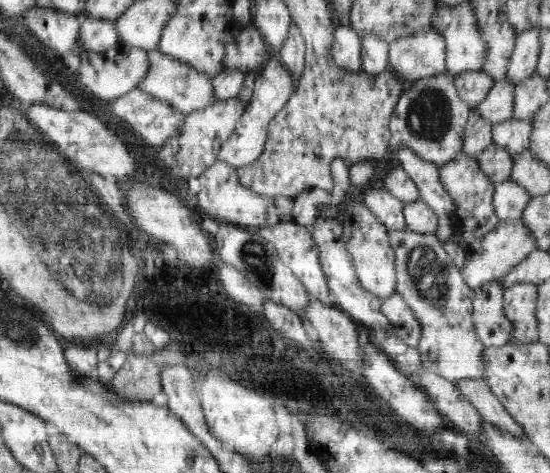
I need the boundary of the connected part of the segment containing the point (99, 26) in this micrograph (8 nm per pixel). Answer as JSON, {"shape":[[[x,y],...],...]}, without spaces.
{"shape":[[[80,18],[78,47],[82,51],[99,53],[105,50],[115,50],[119,47],[120,37],[113,20]]]}

